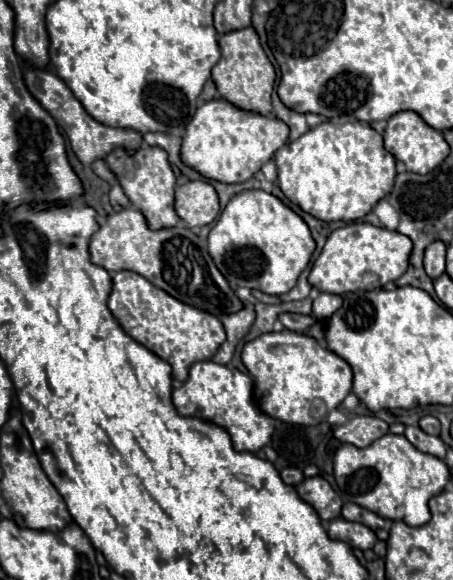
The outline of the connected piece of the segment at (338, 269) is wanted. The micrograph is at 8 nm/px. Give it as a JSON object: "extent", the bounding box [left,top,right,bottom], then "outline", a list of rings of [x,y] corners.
{"extent":[308,222,412,294],"outline":[[[352,222],[334,230],[308,276],[310,284],[320,292],[346,294],[356,290],[382,288],[388,282],[398,280],[410,262],[412,240],[400,232],[372,226],[370,222]]]}

